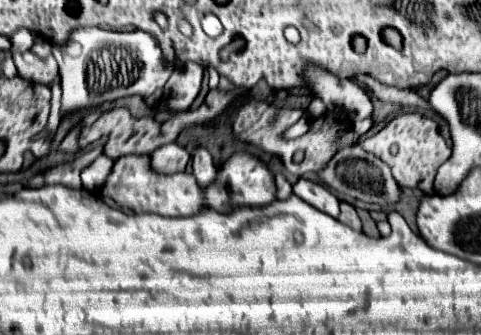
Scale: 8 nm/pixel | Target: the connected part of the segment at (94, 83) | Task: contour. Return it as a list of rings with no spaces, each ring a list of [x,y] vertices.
[[[82,27],[74,29],[70,33],[68,41],[64,45],[54,45],[52,53],[58,61],[60,69],[60,85],[62,85],[62,113],[70,113],[74,109],[82,107],[94,107],[106,101],[116,101],[128,95],[142,95],[148,97],[156,89],[162,89],[175,70],[175,63],[168,62],[162,55],[162,49],[156,41],[154,35],[146,31],[108,31],[108,29],[98,29],[98,27]]]

